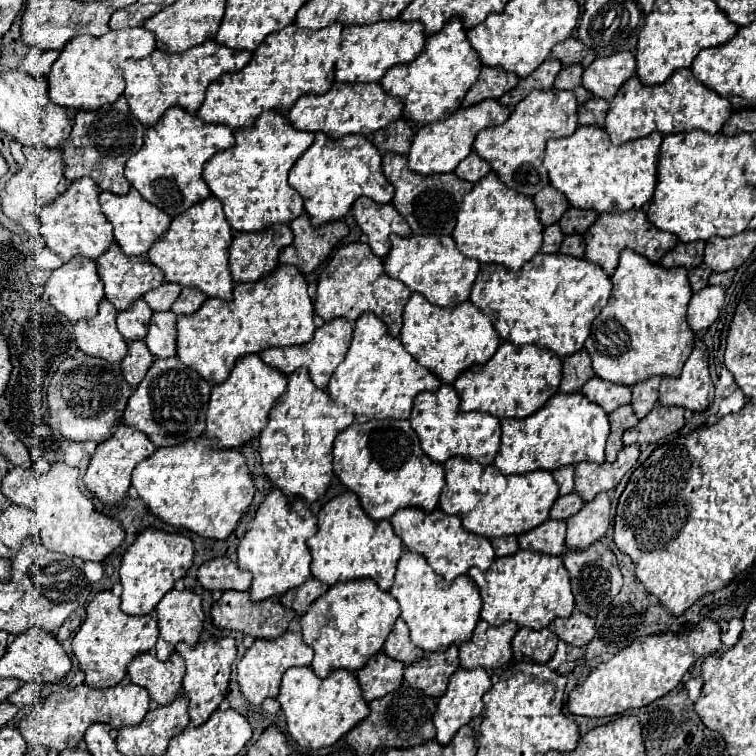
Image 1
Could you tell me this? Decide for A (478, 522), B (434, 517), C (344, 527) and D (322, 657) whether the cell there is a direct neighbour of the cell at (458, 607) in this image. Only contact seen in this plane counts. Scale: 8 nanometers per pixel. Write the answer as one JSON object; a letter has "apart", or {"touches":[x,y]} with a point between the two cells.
{"A":"apart","B":{"touches":[432,566]},"C":{"touches":[395,570]},"D":{"touches":[396,601]}}

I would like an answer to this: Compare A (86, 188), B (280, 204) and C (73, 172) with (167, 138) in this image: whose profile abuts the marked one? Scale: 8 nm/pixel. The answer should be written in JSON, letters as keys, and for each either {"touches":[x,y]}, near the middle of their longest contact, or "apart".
{"A":"apart","B":{"touches":[210,158]},"C":{"touches":[132,155]}}

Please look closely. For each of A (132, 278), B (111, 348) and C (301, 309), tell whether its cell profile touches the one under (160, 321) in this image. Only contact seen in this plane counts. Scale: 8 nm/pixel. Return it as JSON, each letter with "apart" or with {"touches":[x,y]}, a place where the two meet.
{"A":"apart","B":"apart","C":{"touches":[176,335]}}

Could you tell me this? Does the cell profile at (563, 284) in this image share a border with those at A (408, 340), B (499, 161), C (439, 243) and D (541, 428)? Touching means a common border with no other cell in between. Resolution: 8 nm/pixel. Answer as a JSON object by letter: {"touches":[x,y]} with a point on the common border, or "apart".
{"A":{"touches":[487,318]},"B":"apart","C":{"touches":[473,281]},"D":"apart"}

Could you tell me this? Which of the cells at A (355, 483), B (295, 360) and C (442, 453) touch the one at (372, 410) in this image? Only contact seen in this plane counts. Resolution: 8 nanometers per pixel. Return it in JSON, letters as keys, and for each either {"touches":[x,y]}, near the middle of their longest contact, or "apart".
{"A":{"touches":[382,419]},"B":{"touches":[344,356]},"C":{"touches":[418,394]}}

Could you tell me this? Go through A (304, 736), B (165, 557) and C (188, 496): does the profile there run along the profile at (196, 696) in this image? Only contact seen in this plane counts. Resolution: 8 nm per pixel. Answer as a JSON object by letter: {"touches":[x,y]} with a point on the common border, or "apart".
{"A":"apart","B":"apart","C":"apart"}

